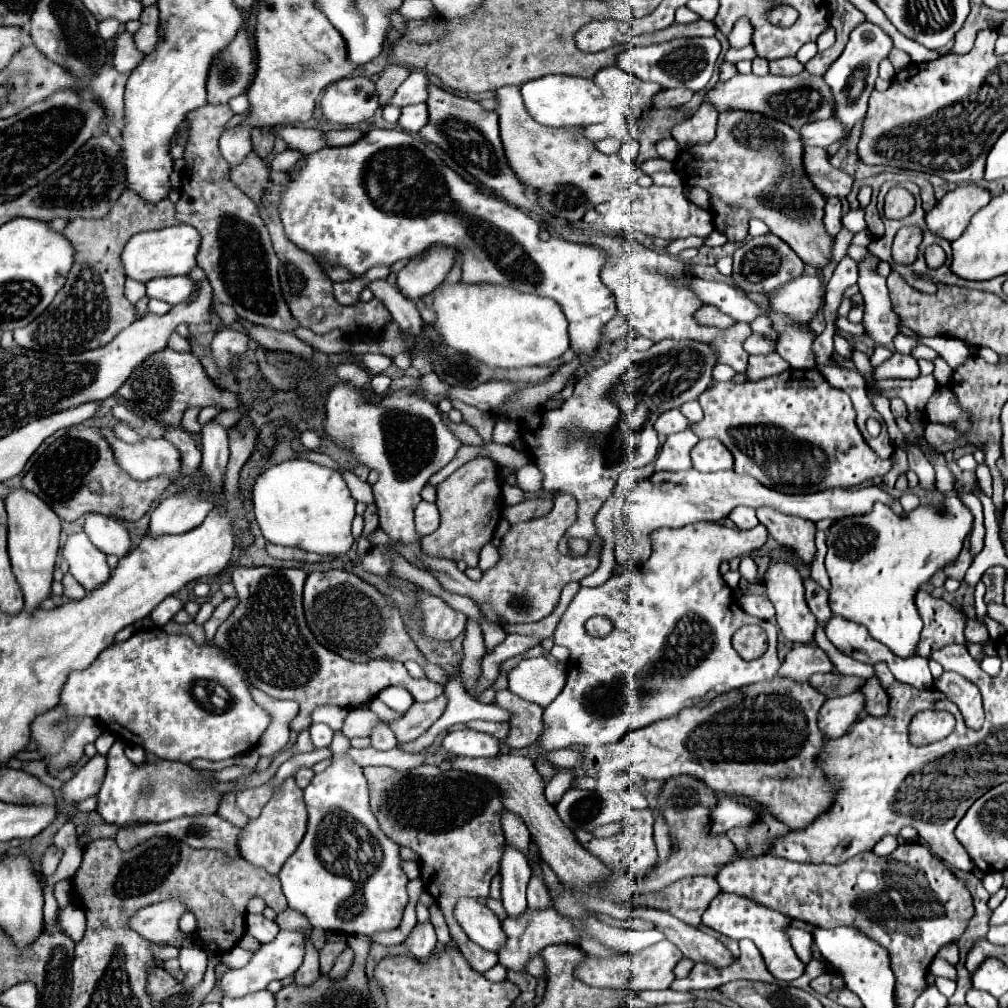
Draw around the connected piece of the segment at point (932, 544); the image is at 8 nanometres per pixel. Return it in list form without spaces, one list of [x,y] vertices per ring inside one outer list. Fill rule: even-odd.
[[[946,498],[942,504],[920,504],[908,514],[894,514],[890,506],[876,504],[872,512],[858,514],[856,518],[840,518],[828,528],[826,534],[826,570],[830,576],[830,608],[834,614],[862,624],[868,628],[872,638],[884,642],[898,656],[912,656],[920,638],[922,620],[916,610],[916,592],[926,584],[938,570],[952,566],[970,534],[972,524],[970,508],[960,498]]]

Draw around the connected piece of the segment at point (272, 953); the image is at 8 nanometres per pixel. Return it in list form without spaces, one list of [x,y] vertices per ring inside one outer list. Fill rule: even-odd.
[[[280,930],[276,940],[270,944],[264,944],[244,968],[226,970],[220,976],[218,986],[224,992],[224,996],[228,996],[228,998],[242,998],[250,992],[264,990],[272,980],[284,980],[286,976],[294,974],[298,970],[298,966],[302,964],[302,958],[304,958],[304,936],[300,936],[298,930]]]

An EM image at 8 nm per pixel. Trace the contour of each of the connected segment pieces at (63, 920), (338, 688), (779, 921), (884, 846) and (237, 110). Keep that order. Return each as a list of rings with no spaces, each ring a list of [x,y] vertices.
[[[70,904],[60,910],[58,926],[68,938],[72,938],[72,942],[80,942],[86,930],[86,916],[80,908],[76,908],[76,904]]]
[[[236,568],[232,572],[232,582],[238,606],[218,626],[212,640],[212,646],[224,650],[246,670],[246,678],[252,686],[272,698],[288,698],[300,704],[298,716],[290,722],[292,730],[306,730],[316,706],[330,704],[352,710],[360,704],[372,702],[386,686],[404,686],[419,702],[433,700],[444,692],[443,685],[428,678],[414,679],[402,662],[384,658],[362,664],[350,662],[316,642],[302,610],[304,580],[306,572],[302,568]]]
[[[720,892],[702,914],[702,926],[712,928],[734,940],[750,938],[764,956],[764,962],[772,972],[772,976],[782,982],[796,980],[800,974],[804,974],[806,966],[804,962],[800,962],[800,958],[796,958],[796,952],[790,944],[790,936],[786,932],[790,928],[790,922],[792,920],[780,914],[778,910],[768,910],[768,906],[760,906],[760,902],[752,902],[752,898],[742,898],[740,894],[728,894],[728,892]]]
[[[884,836],[876,846],[874,846],[874,854],[878,854],[878,856],[886,856],[886,854],[890,854],[894,848],[898,846],[898,838],[896,836]]]
[[[240,94],[240,96],[232,98],[232,100],[228,102],[228,106],[232,108],[234,114],[244,114],[244,112],[250,108],[250,102],[248,102],[248,96],[246,96],[246,94]]]

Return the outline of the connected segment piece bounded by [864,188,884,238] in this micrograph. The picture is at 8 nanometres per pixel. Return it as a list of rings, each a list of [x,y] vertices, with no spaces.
[[[874,188],[872,202],[864,208],[864,212],[866,212],[866,226],[868,226],[868,230],[870,230],[876,238],[882,238],[882,236],[884,236],[884,226],[882,226],[882,220],[880,220],[880,216],[878,216],[878,210],[876,210],[876,196],[878,196],[878,190]]]

